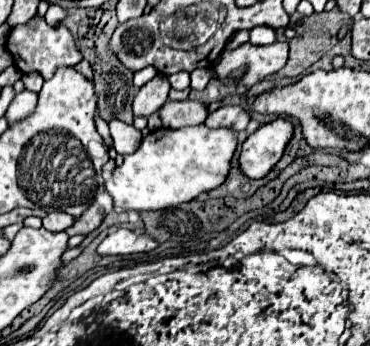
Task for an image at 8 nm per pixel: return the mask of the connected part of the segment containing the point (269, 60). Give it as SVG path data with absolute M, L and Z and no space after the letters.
M275 42L269 46L243 44L237 50L223 50L221 58L215 62L215 72L219 74L223 84L231 84L229 74L239 66L249 66L245 78L241 78L239 84L253 86L265 76L281 70L287 62L287 54L289 54L287 42Z

